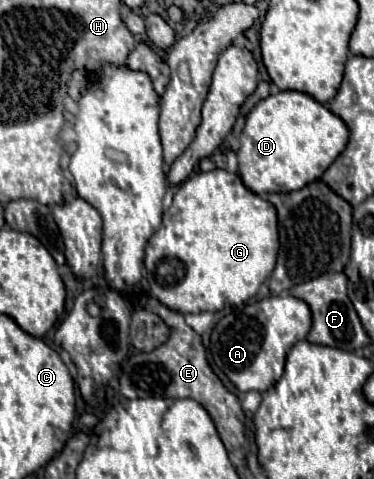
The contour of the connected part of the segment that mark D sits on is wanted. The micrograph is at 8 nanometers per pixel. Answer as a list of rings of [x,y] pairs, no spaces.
[[[285,90],[261,100],[247,116],[237,152],[239,174],[255,194],[293,192],[323,176],[349,142],[347,124],[305,92]]]

